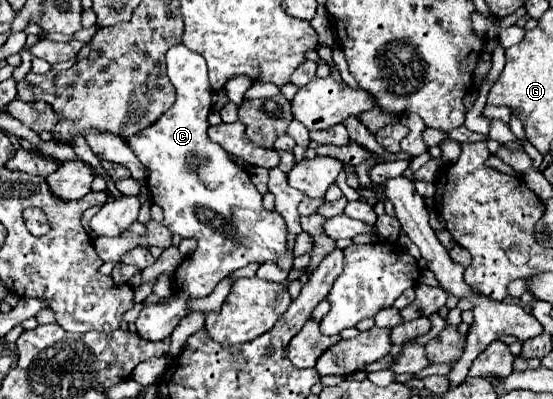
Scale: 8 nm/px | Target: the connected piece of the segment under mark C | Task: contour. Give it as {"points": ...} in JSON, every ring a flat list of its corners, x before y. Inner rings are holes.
{"points":[[177,44,171,46,165,54,167,60,167,76,171,78,171,84,175,86,177,100,175,104,149,128,143,132,129,136,127,144,135,152,135,156,141,160,141,164,147,168,147,188,153,196,153,202,159,204,165,212,163,224,173,232,181,234,183,238,197,238,197,250,191,254,191,260,183,260,181,266,175,270,175,296,169,302,159,302,159,304,147,304,143,306,135,326,137,332,143,340,165,340,167,336,173,334,173,330,179,326,179,322,191,314,187,302,205,298,209,296,215,286,229,276,231,272,247,266,249,262,269,262,285,254,285,238,287,238,287,228,283,224,283,218,279,212,269,212,261,204,261,194,255,190,249,174,233,164,229,160,229,154,215,142,209,140,207,136,208,116,211,112,211,86,209,86,209,76,207,76,207,66,203,56,197,52,191,52,187,46]]}

